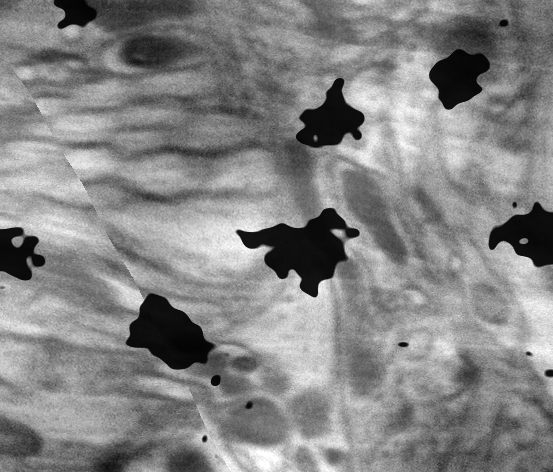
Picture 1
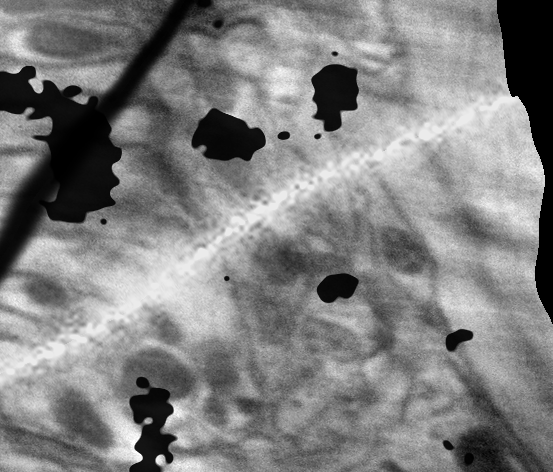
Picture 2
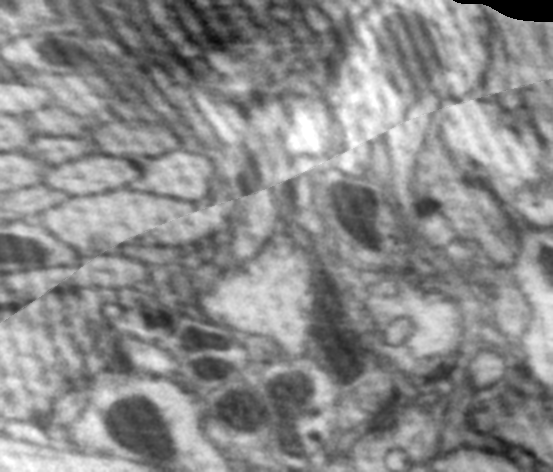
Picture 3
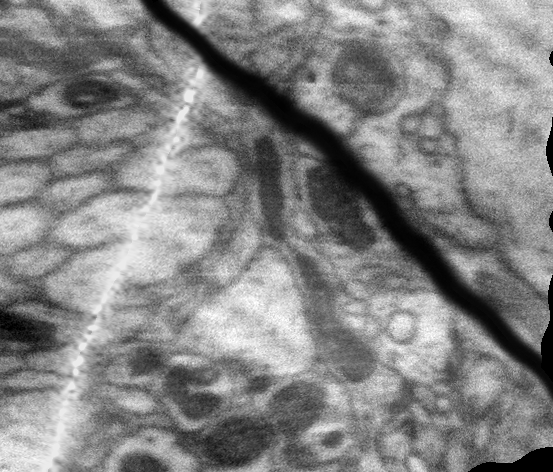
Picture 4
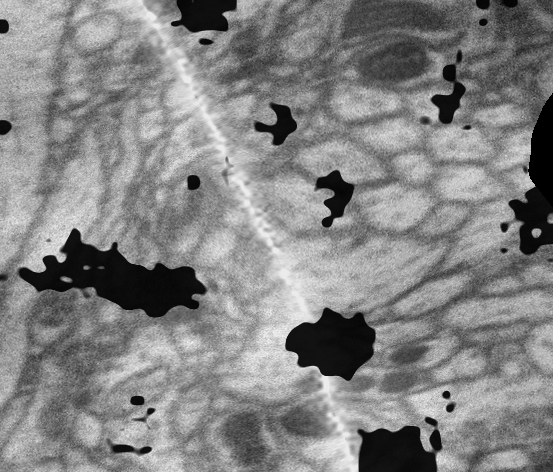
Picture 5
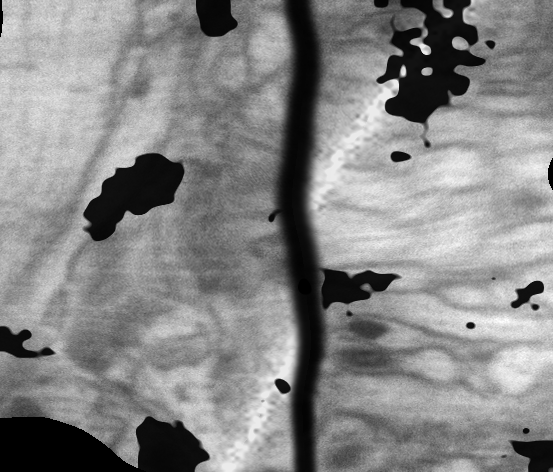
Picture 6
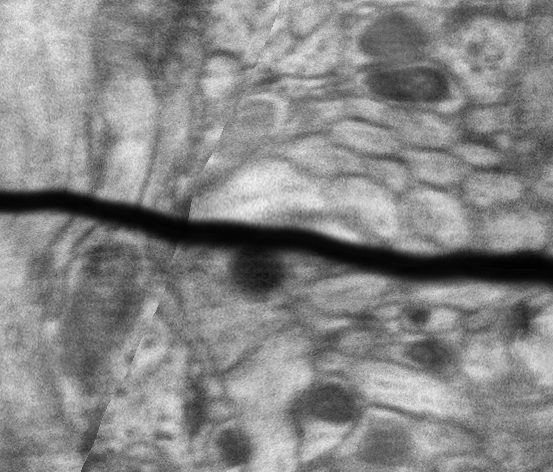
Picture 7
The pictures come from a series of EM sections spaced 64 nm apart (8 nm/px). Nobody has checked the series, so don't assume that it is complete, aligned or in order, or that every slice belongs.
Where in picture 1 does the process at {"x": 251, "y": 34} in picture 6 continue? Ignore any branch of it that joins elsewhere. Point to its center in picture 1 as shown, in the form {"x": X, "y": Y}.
{"x": 369, "y": 95}

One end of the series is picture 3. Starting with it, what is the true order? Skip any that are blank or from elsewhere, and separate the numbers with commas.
3, 4, 1, 2, 5, 6, 7

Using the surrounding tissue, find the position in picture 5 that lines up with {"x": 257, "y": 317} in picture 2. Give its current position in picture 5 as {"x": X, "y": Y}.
{"x": 217, "y": 365}

